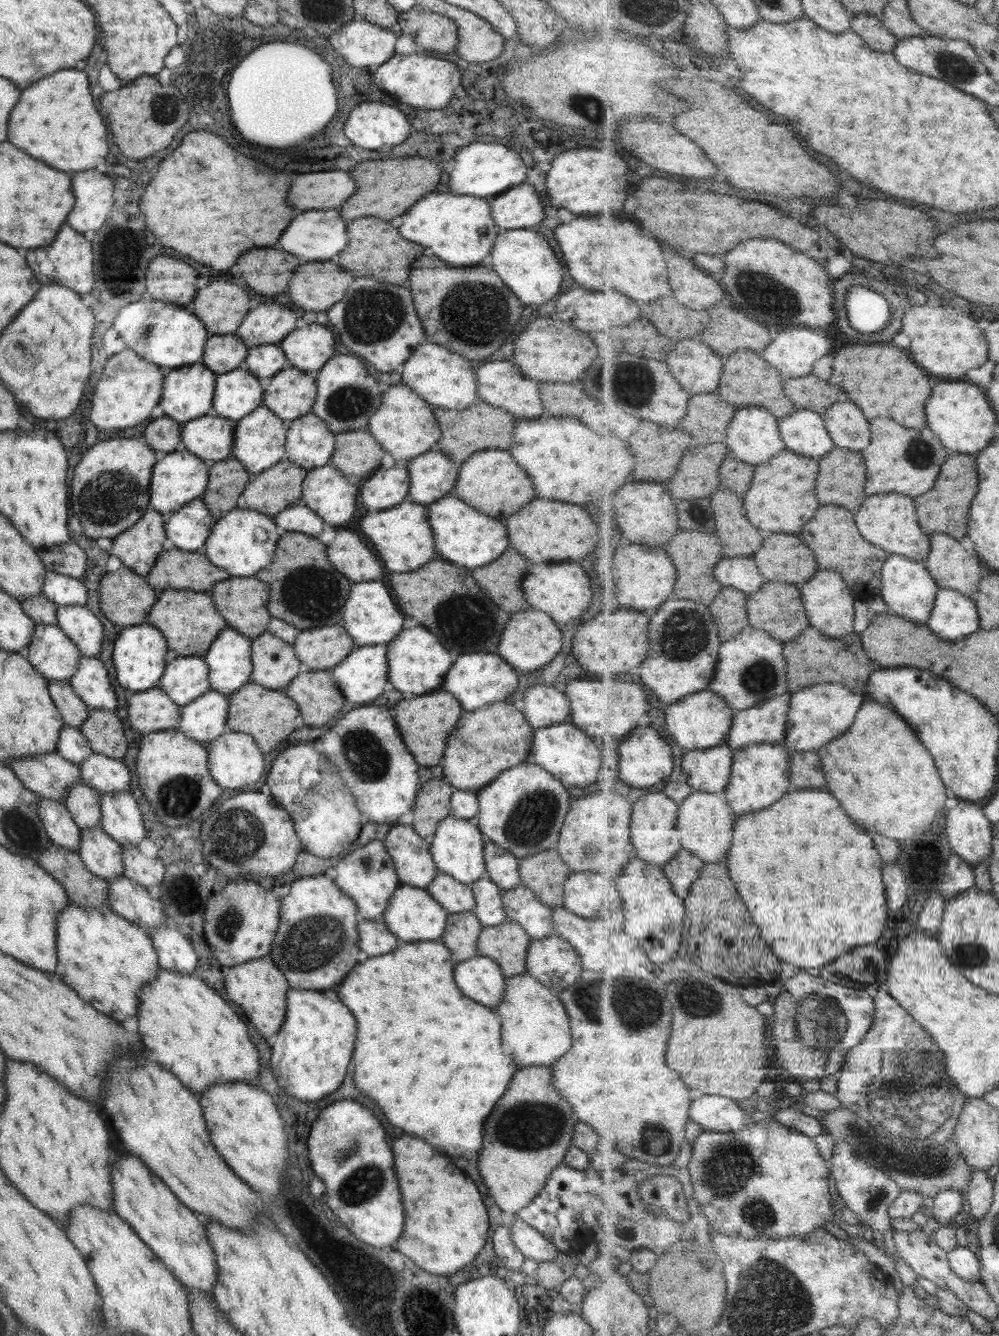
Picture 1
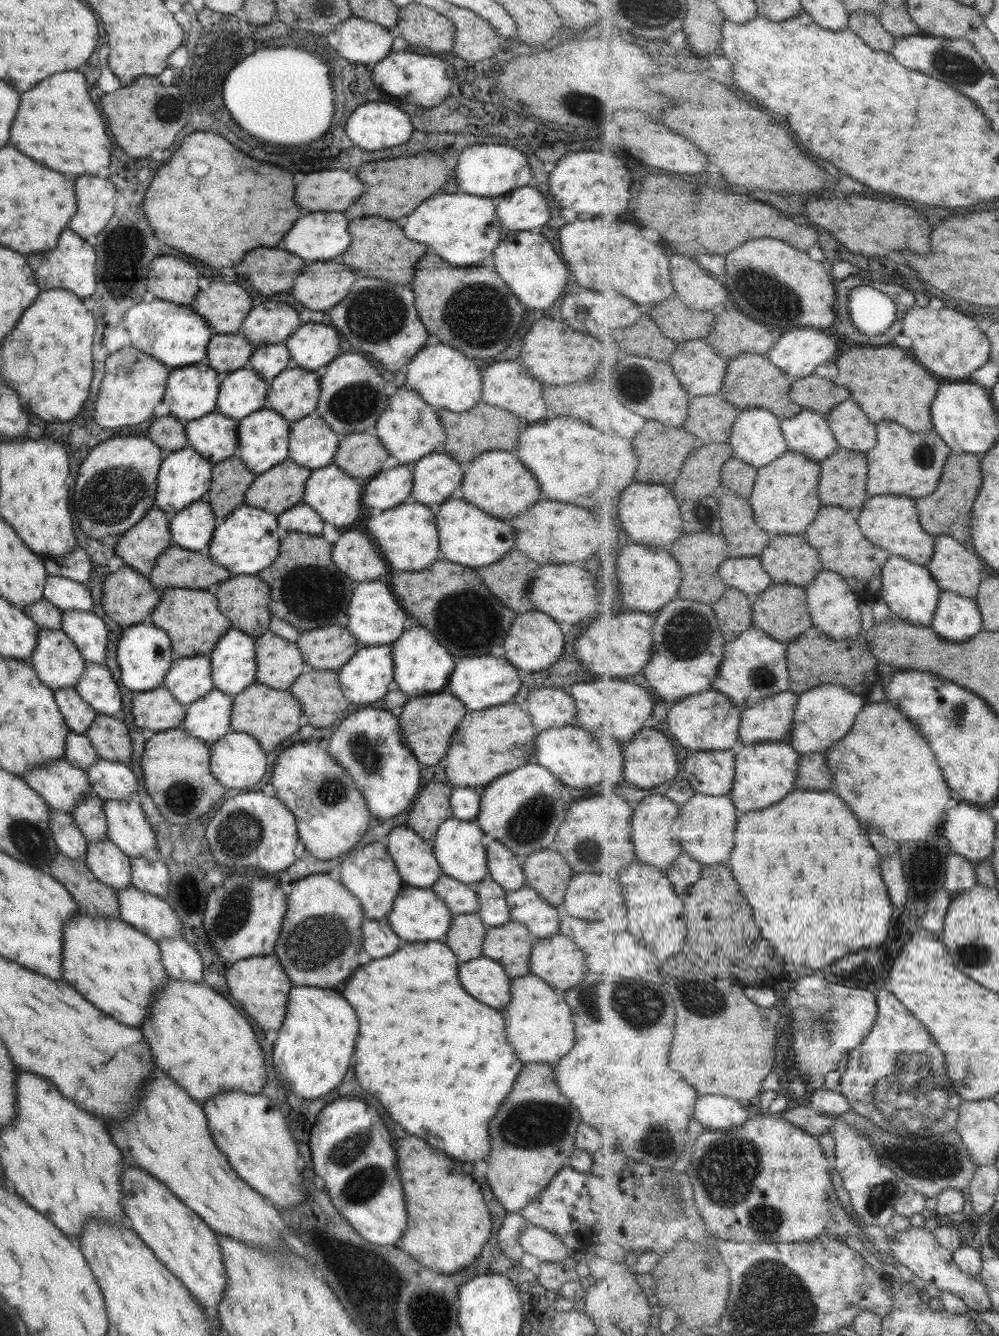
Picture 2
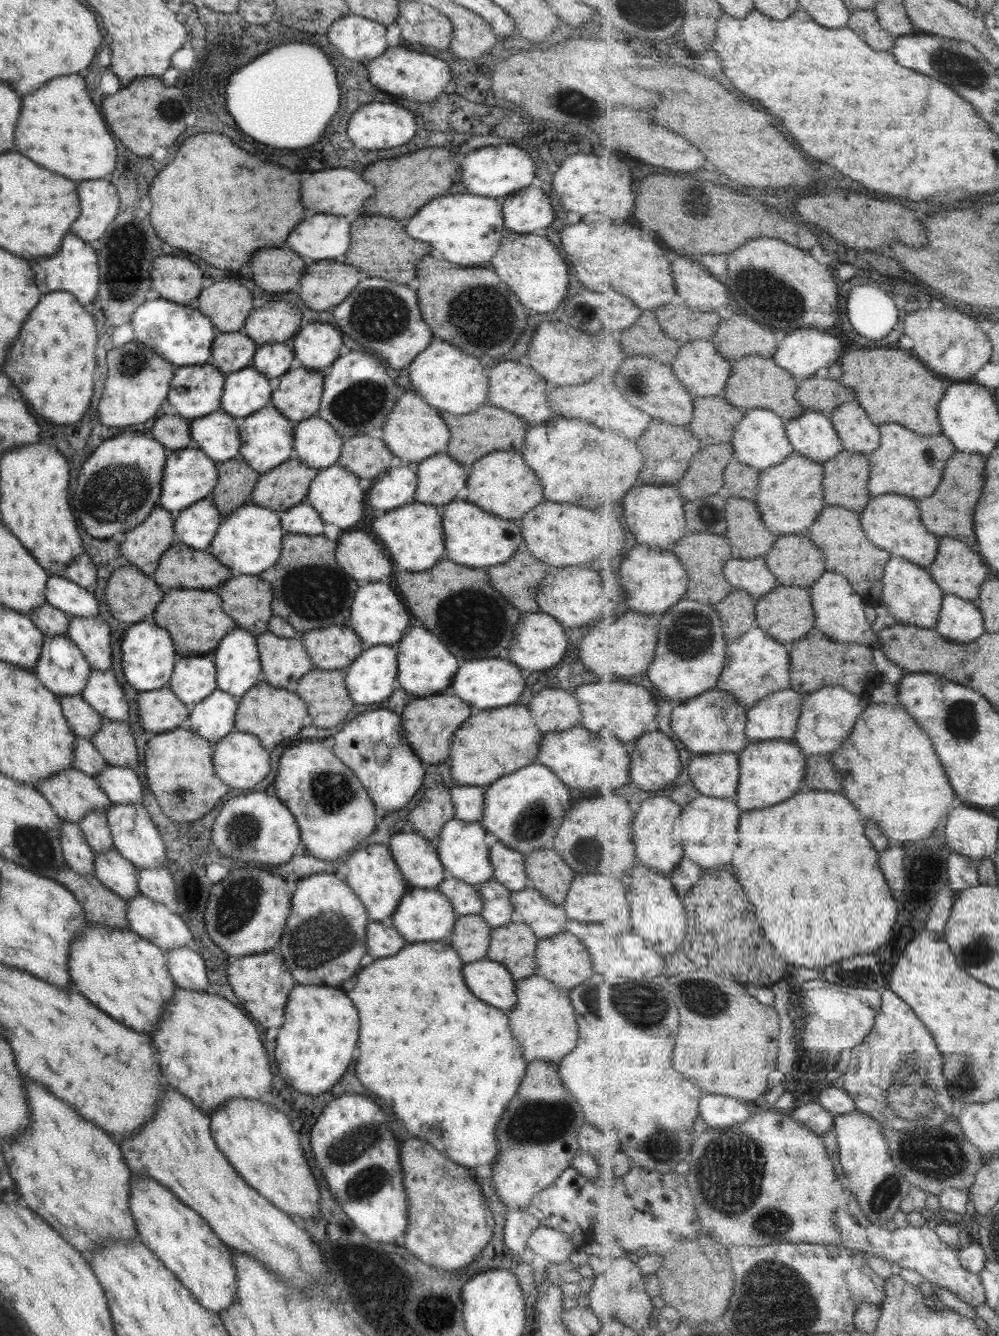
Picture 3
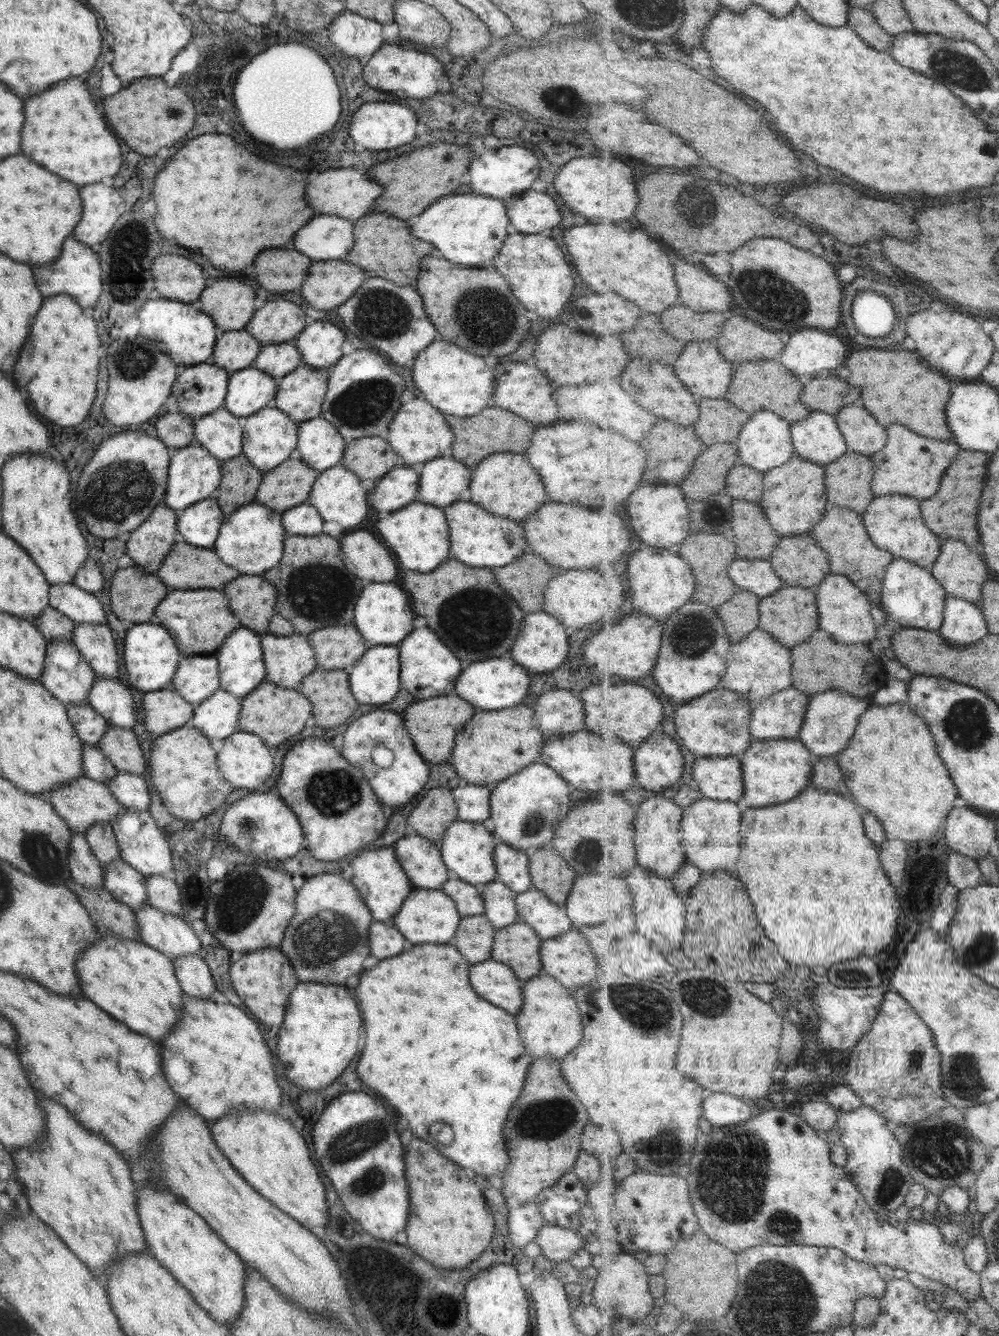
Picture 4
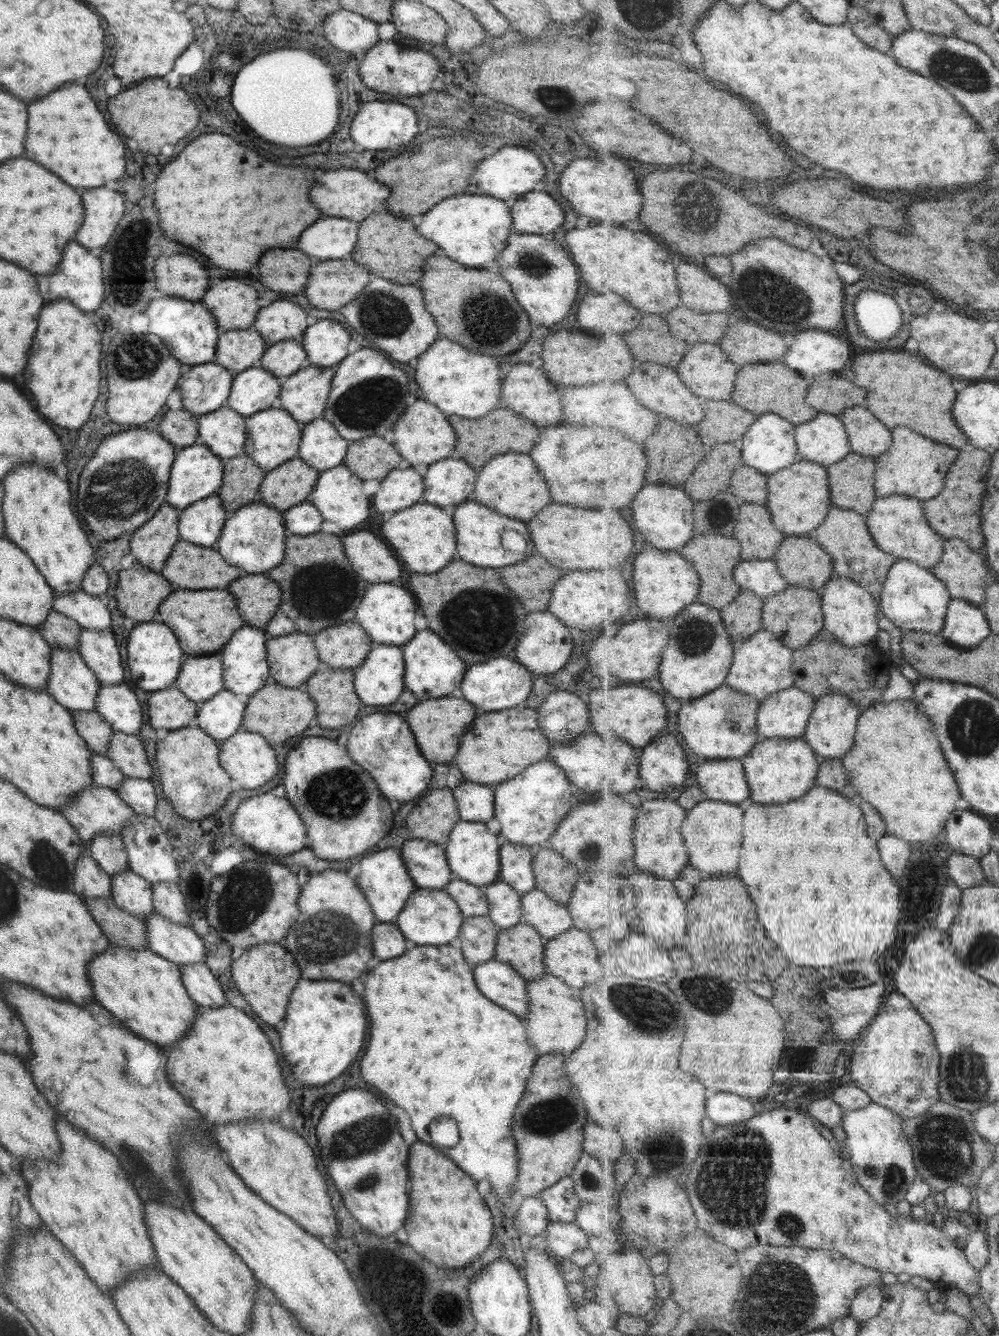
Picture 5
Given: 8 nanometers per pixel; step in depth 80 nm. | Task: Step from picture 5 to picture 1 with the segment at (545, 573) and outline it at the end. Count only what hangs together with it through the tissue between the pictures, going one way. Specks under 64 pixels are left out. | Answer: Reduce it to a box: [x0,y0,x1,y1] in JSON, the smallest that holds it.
[471,550,529,612]

